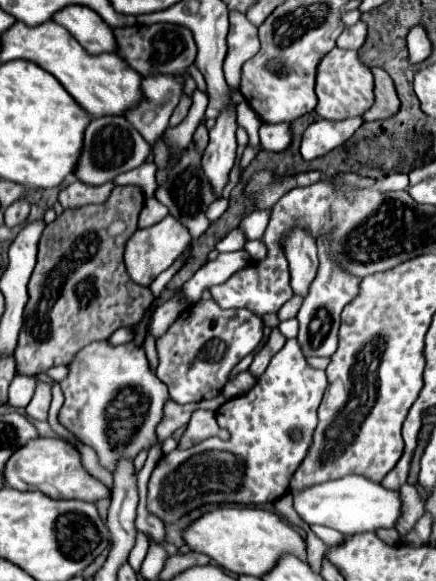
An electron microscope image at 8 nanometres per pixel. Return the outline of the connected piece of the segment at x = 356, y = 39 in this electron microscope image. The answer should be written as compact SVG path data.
M356 22L354 26L346 28L342 36L338 36L336 46L338 48L350 48L350 50L360 50L362 44L366 42L366 22Z

